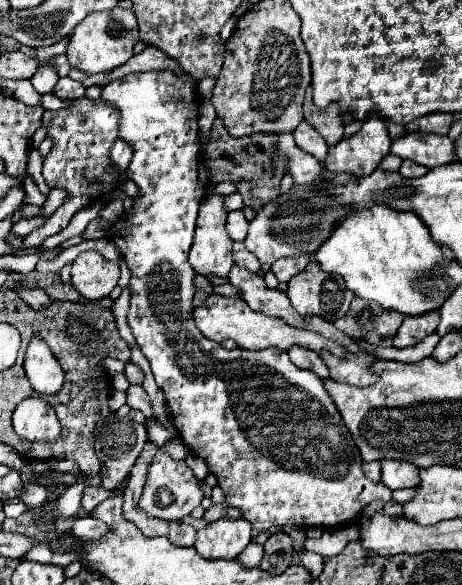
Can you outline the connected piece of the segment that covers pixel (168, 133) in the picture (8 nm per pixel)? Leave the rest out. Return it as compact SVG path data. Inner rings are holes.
M171 69L131 73L105 85L101 99L119 109L119 139L133 147L127 173L139 187L133 207L111 223L107 235L131 271L131 307L127 321L139 349L151 363L157 387L165 393L175 429L183 443L207 461L219 487L227 495L227 503L241 509L255 531L287 523L299 527L337 527L337 523L353 521L363 507L375 499L392 500L389 487L373 483L363 475L359 449L323 381L313 371L295 367L289 361L289 355L277 349L227 351L219 343L207 339L193 321L195 271L189 265L187 255L193 241L197 209L209 183L197 127L201 103L197 79L179 77ZM301 429L323 431L319 437L307 439L301 435Z

